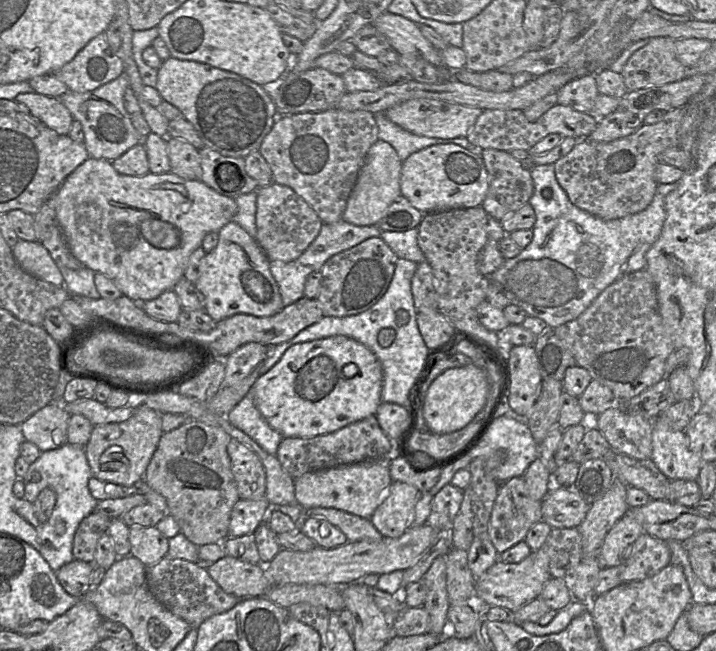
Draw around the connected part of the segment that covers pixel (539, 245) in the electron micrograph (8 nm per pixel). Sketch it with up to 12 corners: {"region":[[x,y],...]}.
{"region":[[554,165],[531,169],[532,241],[504,259],[488,215],[478,270],[556,328],[646,268],[666,219],[603,220],[571,203]]}

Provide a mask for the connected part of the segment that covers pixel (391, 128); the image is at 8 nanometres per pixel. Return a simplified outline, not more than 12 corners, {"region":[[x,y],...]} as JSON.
{"region":[[384,113],[373,115],[379,139],[401,161],[436,144],[457,144],[481,156],[465,137],[419,136],[396,125]]}

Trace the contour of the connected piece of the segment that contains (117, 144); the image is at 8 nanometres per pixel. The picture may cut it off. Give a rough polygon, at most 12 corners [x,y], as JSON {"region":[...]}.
{"region":[[124,71],[58,97],[89,157],[112,161],[142,141],[126,112]]}

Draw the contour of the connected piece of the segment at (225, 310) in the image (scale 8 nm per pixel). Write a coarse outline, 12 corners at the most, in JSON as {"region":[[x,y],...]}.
{"region":[[233,220],[194,285],[216,322],[284,308],[257,241]]}

